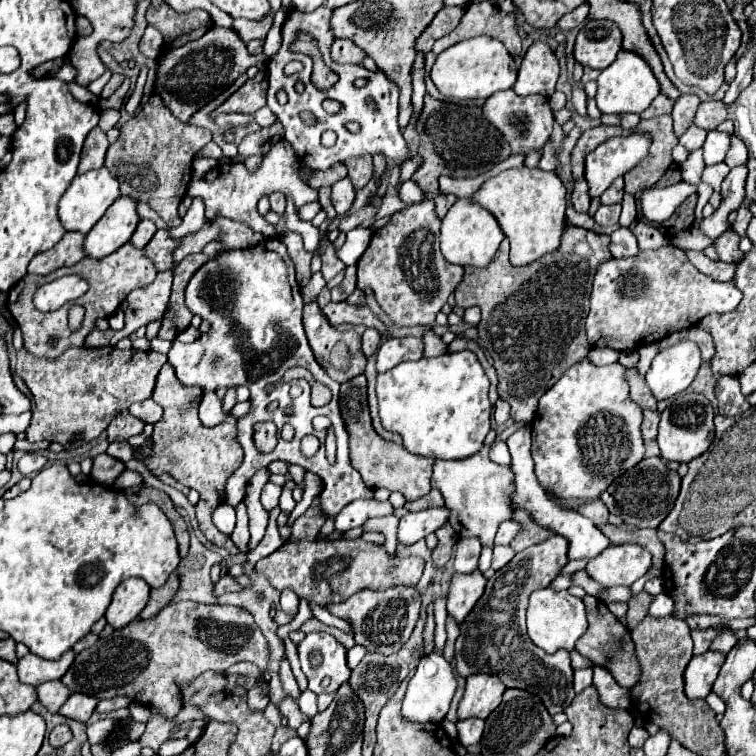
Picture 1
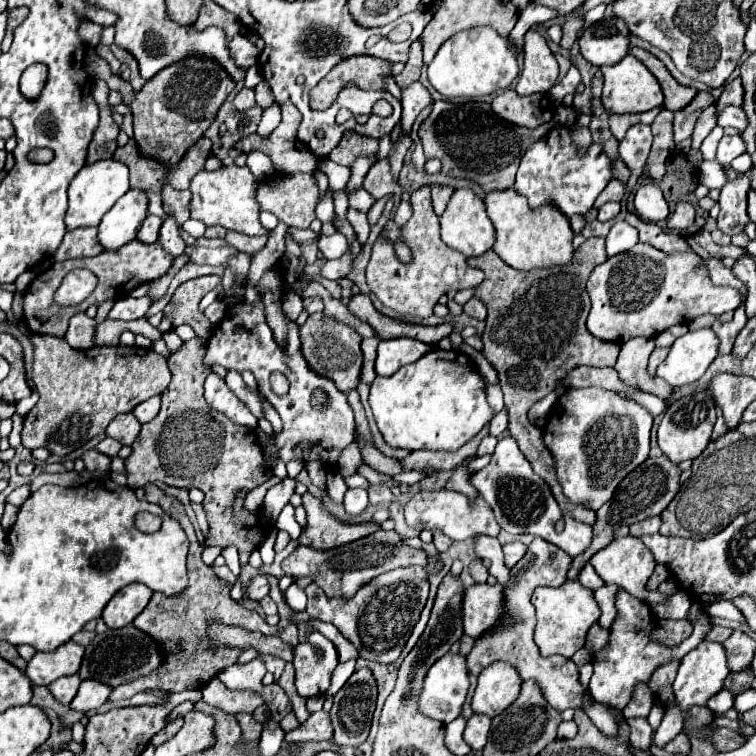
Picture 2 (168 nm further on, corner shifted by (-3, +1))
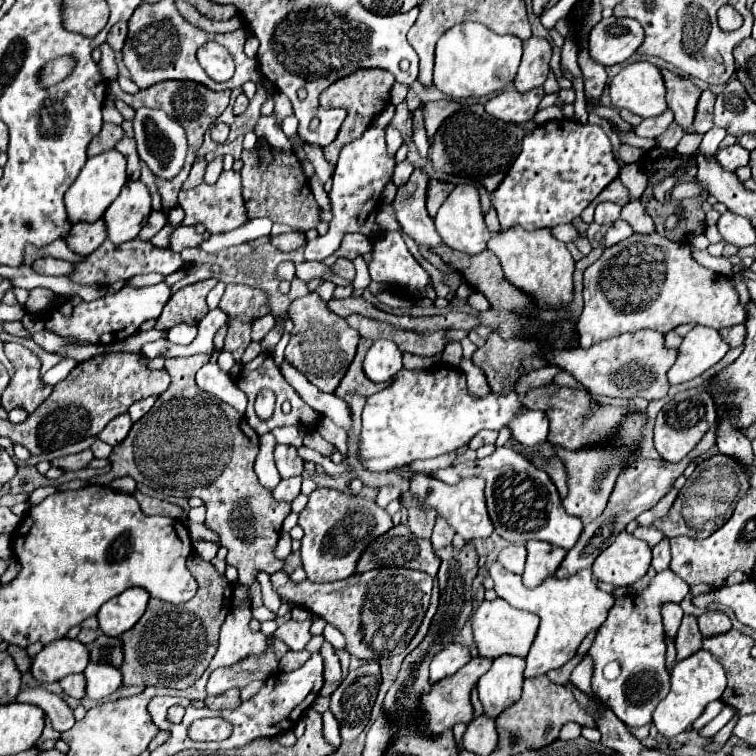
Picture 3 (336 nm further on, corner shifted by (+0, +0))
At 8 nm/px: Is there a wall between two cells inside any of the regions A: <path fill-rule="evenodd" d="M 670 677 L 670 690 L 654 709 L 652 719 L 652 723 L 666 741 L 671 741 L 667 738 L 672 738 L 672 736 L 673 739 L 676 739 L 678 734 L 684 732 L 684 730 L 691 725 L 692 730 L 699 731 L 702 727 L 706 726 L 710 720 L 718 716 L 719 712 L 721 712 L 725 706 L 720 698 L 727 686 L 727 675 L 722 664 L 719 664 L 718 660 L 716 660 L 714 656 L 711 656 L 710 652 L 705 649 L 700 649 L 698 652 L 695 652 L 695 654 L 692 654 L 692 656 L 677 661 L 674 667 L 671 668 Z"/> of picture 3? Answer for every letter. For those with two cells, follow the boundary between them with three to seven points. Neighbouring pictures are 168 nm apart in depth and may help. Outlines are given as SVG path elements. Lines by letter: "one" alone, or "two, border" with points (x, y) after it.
A: two, border (719, 699), (712, 701), (690, 724)

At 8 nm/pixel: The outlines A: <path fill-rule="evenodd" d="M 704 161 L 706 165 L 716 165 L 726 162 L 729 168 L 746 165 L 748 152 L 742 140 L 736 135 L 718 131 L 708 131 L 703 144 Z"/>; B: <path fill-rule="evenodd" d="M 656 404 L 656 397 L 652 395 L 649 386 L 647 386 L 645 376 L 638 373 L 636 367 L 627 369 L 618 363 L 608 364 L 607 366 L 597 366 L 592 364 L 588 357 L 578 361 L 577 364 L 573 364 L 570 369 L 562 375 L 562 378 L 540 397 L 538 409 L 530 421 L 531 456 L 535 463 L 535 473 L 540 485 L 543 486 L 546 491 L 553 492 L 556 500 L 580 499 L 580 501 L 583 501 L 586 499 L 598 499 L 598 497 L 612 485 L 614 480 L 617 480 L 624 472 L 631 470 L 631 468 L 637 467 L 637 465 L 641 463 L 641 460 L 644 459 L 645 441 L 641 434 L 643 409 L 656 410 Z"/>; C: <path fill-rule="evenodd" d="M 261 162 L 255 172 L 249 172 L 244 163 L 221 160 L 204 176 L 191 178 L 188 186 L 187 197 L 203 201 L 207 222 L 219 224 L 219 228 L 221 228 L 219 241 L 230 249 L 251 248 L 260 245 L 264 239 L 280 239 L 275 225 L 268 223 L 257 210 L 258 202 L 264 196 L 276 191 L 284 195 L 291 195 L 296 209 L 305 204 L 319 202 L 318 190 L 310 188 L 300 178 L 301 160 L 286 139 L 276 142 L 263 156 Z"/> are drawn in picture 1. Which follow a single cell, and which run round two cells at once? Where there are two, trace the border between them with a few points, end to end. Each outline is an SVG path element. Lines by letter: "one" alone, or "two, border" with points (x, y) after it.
A: two, border (731, 135), (728, 148), (724, 161)
B: two, border (627, 369), (623, 375), (628, 384), (629, 395), (643, 408)
C: two, border (212, 221), (217, 216), (241, 221), (264, 238)

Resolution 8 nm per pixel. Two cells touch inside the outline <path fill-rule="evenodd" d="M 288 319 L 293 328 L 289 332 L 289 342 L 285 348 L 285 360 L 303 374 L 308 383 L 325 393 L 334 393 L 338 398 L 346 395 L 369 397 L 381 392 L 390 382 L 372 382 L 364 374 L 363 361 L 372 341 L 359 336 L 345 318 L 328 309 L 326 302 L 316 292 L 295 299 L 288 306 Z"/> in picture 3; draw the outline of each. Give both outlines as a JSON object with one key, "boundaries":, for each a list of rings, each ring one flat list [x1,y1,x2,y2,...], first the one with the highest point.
{"boundaries":[[[308,292,307,295,295,299,287,311,288,319,294,325,289,332,290,340,285,348,285,360,318,390,334,393,356,355,360,340,358,331,351,328,345,318,328,309,327,303,321,300,316,292]],[[360,337,356,355,354,355,349,368,346,369,346,374,342,377,341,384,338,384,337,391,334,391,334,395,338,396,338,398,344,399,346,395,369,397,390,386,390,382,372,382,364,374,363,361,371,343,370,339]]]}

